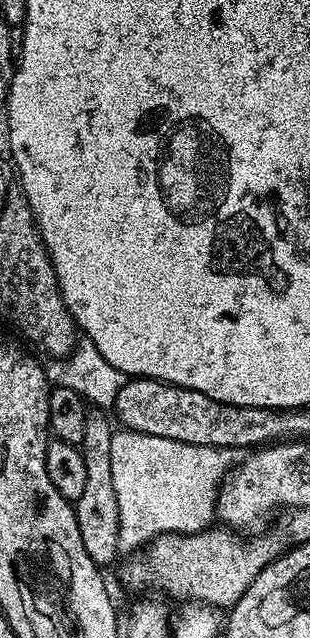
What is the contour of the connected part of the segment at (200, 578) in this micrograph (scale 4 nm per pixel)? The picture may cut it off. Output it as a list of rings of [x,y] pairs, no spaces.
[[[223,525],[215,526],[195,531],[193,535],[169,533],[151,540],[147,544],[148,556],[140,563],[141,577],[179,601],[205,603],[213,609],[230,609],[242,593],[250,589],[261,569],[284,554],[286,544],[280,539],[271,539],[268,533],[251,536],[244,541],[248,543],[240,543],[241,536],[237,532]]]

